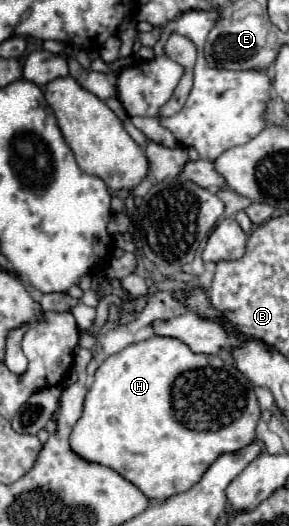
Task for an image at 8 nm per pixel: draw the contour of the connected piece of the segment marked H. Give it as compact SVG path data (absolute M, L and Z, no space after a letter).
M157 336L157 338L147 338L143 342L131 344L127 348L123 348L121 352L109 356L99 370L95 372L95 380L85 396L85 406L83 406L83 414L77 420L73 432L71 432L71 448L85 460L89 462L97 462L103 466L113 468L115 472L119 472L123 478L127 478L129 482L133 482L145 496L149 496L151 500L163 502L175 494L187 492L193 484L197 484L201 480L201 476L205 474L205 470L221 456L221 454L229 454L229 452L237 452L245 446L249 446L251 442L255 442L257 434L257 422L261 416L261 408L255 396L255 388L253 384L235 368L235 364L231 360L223 360L217 354L195 354L191 352L191 348L187 348L187 344L183 344L181 340L175 338L165 338L165 336Z

